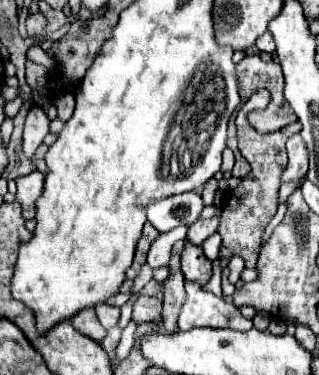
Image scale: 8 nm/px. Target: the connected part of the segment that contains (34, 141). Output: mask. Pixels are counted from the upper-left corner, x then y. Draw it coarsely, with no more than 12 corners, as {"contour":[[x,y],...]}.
{"contour":[[39,106],[25,118],[23,152],[35,154],[47,132],[49,118]]}

